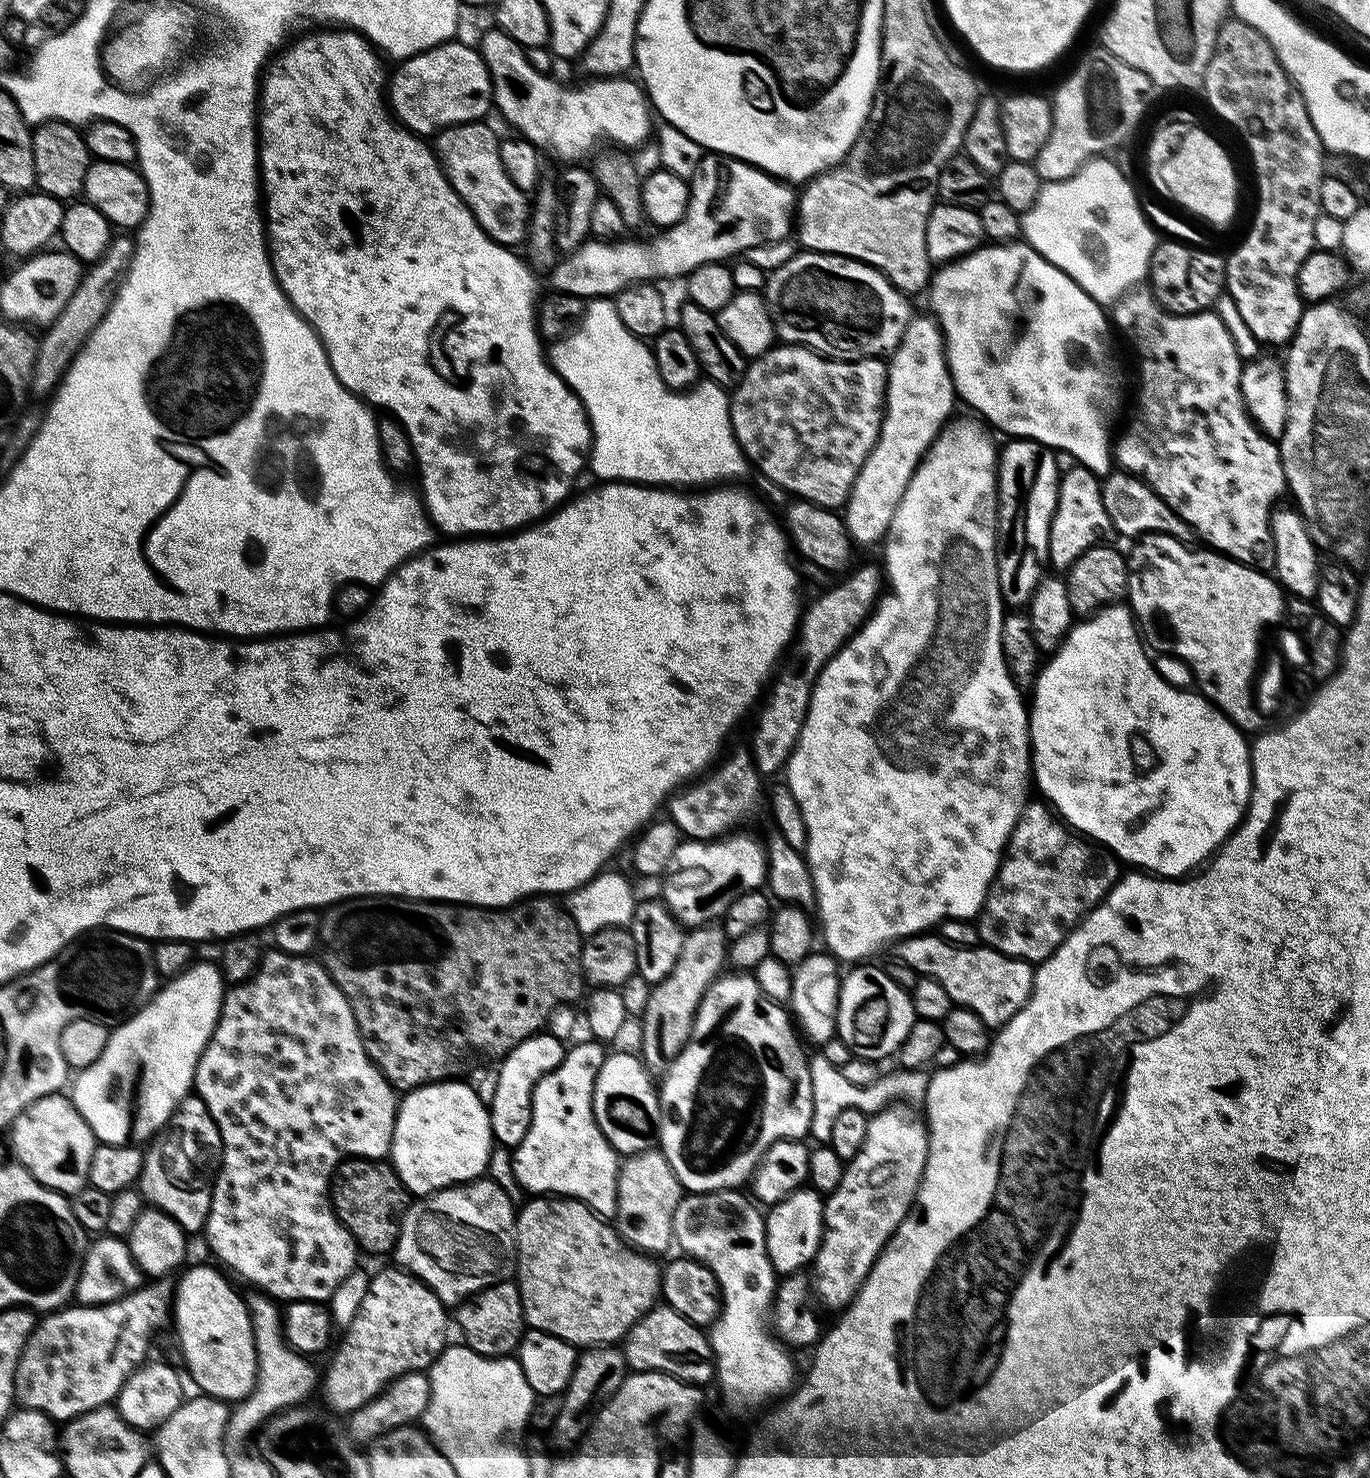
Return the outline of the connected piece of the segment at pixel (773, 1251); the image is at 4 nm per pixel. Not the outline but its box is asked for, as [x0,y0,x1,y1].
[764,1186,825,1272]

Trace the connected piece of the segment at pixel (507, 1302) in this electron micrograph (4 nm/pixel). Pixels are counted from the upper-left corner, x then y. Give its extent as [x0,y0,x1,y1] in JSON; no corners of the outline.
[454,1279,526,1357]

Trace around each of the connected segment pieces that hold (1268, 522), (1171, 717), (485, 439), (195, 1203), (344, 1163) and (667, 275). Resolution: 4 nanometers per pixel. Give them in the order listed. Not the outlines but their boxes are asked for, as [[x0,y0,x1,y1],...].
[[1110,287,1286,573],[1028,602,1252,878],[258,30,592,538],[138,1095,223,1233],[330,1159,410,1256],[640,153,796,280]]

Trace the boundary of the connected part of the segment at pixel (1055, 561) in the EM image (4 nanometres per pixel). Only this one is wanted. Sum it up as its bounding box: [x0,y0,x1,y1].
[1048,466,1117,570]

